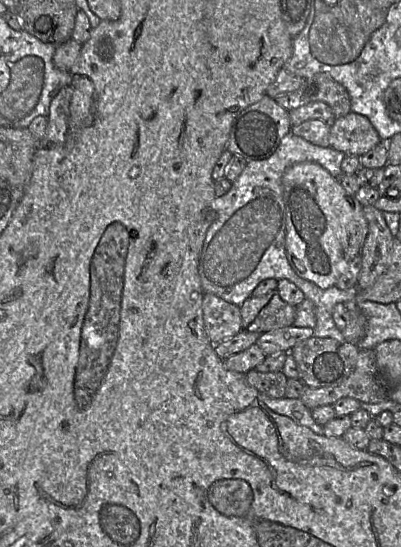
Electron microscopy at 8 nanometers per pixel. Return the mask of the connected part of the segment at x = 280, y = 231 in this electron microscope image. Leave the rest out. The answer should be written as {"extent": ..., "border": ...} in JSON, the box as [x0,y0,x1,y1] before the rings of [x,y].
{"extent":[199,132,359,342],"border":[[[289,132],[280,141],[272,155],[247,162],[242,173],[232,183],[231,189],[207,206],[210,221],[199,258],[199,276],[203,291],[223,300],[241,306],[251,297],[257,285],[266,279],[287,279],[294,283],[314,304],[316,337],[333,338],[345,342],[342,332],[336,327],[332,310],[338,303],[351,305],[359,288],[341,290],[337,286],[322,289],[301,278],[290,265],[286,253],[286,208],[283,199],[282,177],[292,165],[313,162],[325,168],[333,177],[343,174],[341,163],[346,157],[332,147],[320,147]]]}

